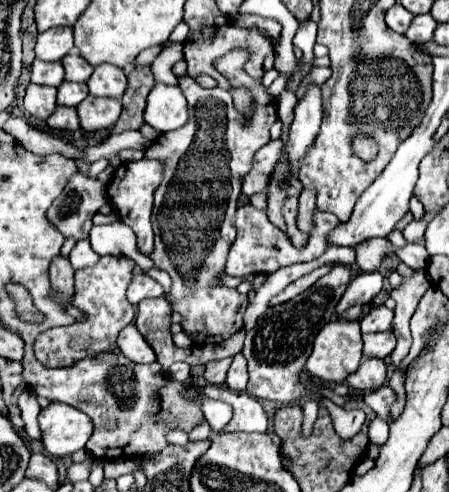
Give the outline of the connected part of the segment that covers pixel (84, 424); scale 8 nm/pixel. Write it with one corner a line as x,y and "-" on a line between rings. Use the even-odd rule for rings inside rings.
51,402
39,414
41,444
51,456
69,456
83,450
93,434
91,418
63,402

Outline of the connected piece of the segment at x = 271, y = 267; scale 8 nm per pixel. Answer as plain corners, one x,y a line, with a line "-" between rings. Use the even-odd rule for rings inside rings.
245,204
245,206
237,208
237,222
235,224
237,224
237,238
229,248
229,256
227,256
227,264
225,264
223,272
231,274
231,276
245,278
249,274
271,274
271,272
275,272
283,266
319,258
329,248
327,234
333,228
337,228
341,222
333,214
331,216
319,216
319,210
317,210
315,212
315,232
309,234
309,244
303,250
297,250
289,242
289,236
285,232
281,232
277,226
273,226
265,212
259,212
257,208
251,208
251,204

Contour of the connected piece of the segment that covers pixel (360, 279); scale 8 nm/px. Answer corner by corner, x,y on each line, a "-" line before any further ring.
377,270
355,276
335,308
337,318
341,318
341,314
355,304
369,304
381,290
383,290
383,276

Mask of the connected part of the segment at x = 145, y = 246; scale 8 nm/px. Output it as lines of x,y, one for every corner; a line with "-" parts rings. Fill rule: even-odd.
143,158
139,162
125,162
115,172
111,182
107,184
107,196
119,214
119,218
131,226
137,237
137,248
141,254
149,256
154,249
154,231
151,228
151,208
153,208
153,194
163,180
163,164
159,160

